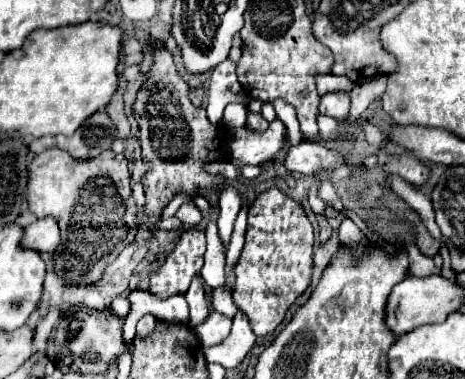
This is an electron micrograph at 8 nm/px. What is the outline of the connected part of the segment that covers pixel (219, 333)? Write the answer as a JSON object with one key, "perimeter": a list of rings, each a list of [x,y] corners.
{"perimeter":[[[212,311],[200,325],[192,325],[190,321],[186,325],[192,327],[192,331],[196,333],[202,347],[210,347],[210,345],[216,345],[216,343],[220,343],[220,341],[224,341],[228,337],[232,319],[222,315],[222,313]]]}

